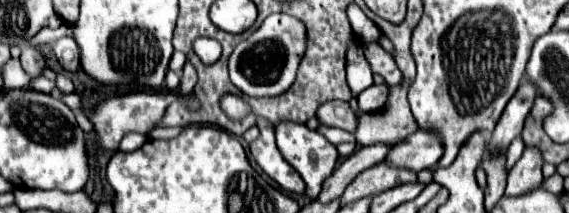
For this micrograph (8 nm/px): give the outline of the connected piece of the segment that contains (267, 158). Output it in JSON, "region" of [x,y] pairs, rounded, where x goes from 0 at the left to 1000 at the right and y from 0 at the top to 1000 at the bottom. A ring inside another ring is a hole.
{"region":[[[453,554],[453,601],[457,638],[439,676],[439,714],[453,779],[478,836],[485,845],[503,901],[510,911],[534,911],[538,864],[531,854],[527,817],[489,723],[489,685],[482,657],[482,610],[464,554]]]}

